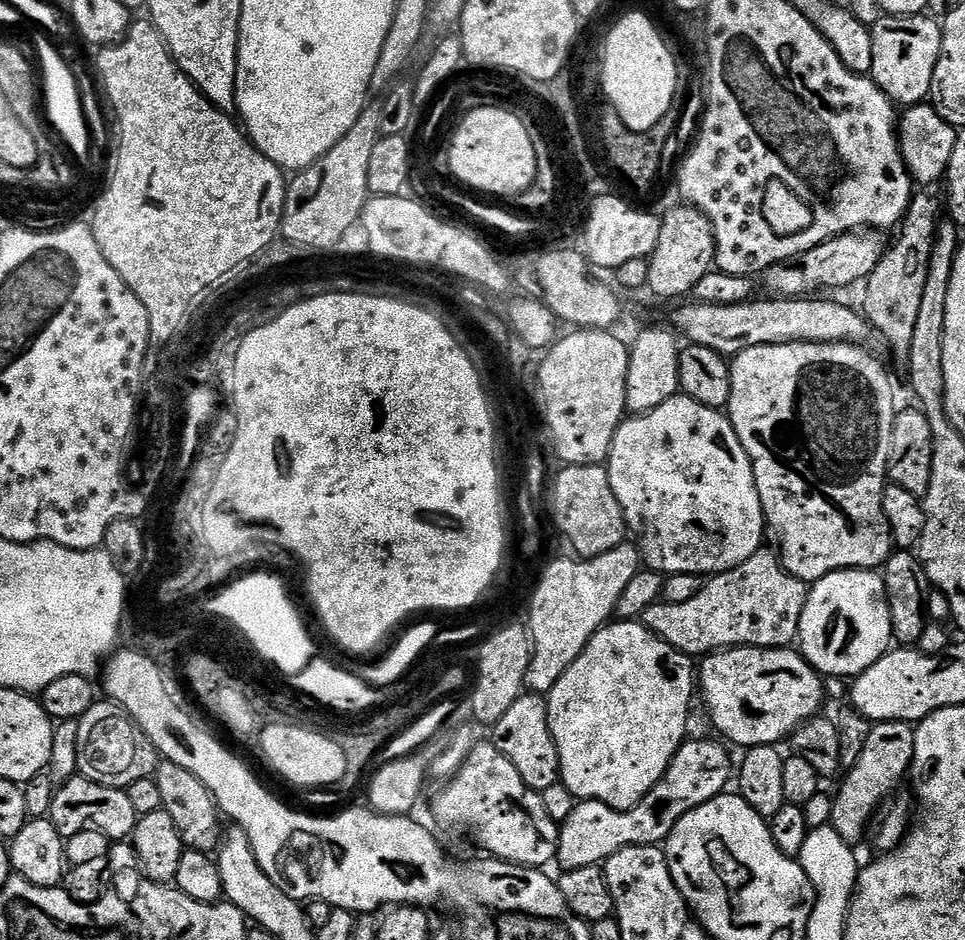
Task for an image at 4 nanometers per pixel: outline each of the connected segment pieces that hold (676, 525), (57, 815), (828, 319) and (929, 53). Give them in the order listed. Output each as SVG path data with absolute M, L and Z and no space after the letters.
M677 394L671 396L666 402L662 402L662 406L658 406L654 410L643 414L629 415L618 426L618 430L614 434L614 442L606 461L606 467L610 478L610 490L614 490L614 498L618 498L618 502L624 511L624 523L627 531L631 535L632 532L636 535L634 543L640 549L643 563L654 572L661 574L675 574L678 572L715 574L730 570L734 566L746 562L746 558L750 558L755 552L761 551L763 544L760 543L766 540L766 525L764 523L762 502L754 482L752 459L746 454L734 426L728 421L727 415L723 411L710 406L702 406L702 402L698 402L694 398Z
M77 774L57 787L50 819L62 837L73 836L87 828L97 828L109 841L116 842L127 841L131 837L138 817L125 789L102 786Z
M753 298L744 304L714 305L689 302L685 308L676 312L674 328L685 341L701 344L710 350L719 352L725 358L734 358L742 350L750 350L750 346L766 346L767 344L842 344L849 343L860 346L865 343L870 325L859 311L847 308L836 300L820 300L824 298Z
M928 14L918 16L881 15L877 24L871 25L872 67L870 75L897 106L915 106L929 99L934 78L934 66L940 57L944 33L939 19Z

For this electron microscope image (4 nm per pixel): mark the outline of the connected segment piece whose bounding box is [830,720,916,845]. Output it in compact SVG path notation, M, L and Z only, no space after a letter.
M882 720L873 723L870 738L866 738L866 747L858 757L858 762L843 773L844 781L840 789L834 792L832 801L832 829L847 844L855 845L856 840L865 839L877 808L897 791L896 783L900 776L907 777L914 758L915 727L906 720Z

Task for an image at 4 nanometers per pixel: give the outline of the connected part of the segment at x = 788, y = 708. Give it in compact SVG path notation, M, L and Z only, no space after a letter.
M791 647L709 652L698 664L698 688L704 691L708 716L719 735L741 744L744 750L759 744L779 745L783 736L791 737L800 725L817 715L820 703L826 700L821 673Z

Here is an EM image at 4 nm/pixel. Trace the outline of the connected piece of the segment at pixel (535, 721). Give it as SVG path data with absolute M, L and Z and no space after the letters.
M525 694L518 697L514 706L510 706L510 710L506 710L506 714L502 714L502 718L498 718L498 722L491 725L490 732L492 732L492 736L490 736L491 744L498 746L498 750L502 750L502 754L506 754L506 758L510 758L514 770L518 770L518 775L521 776L522 782L526 782L528 788L541 793L549 786L560 783L558 746L554 746L554 734L550 734L548 701L543 695Z

